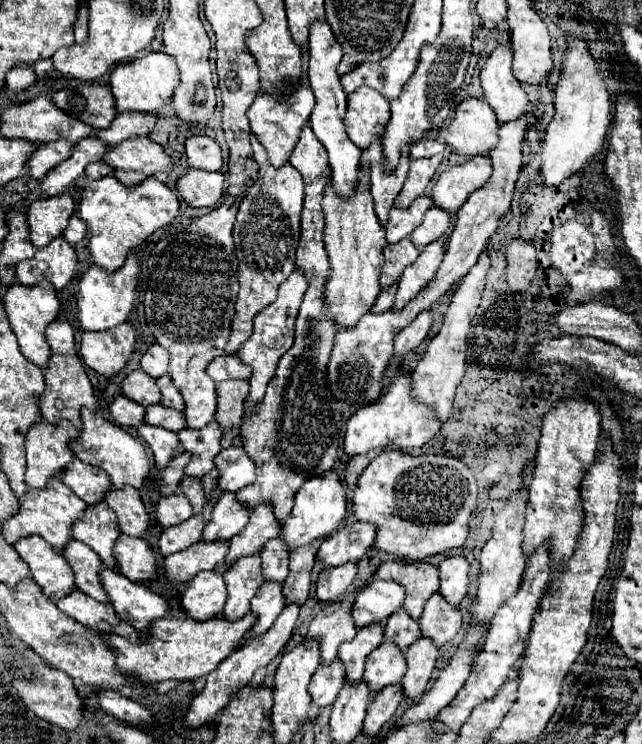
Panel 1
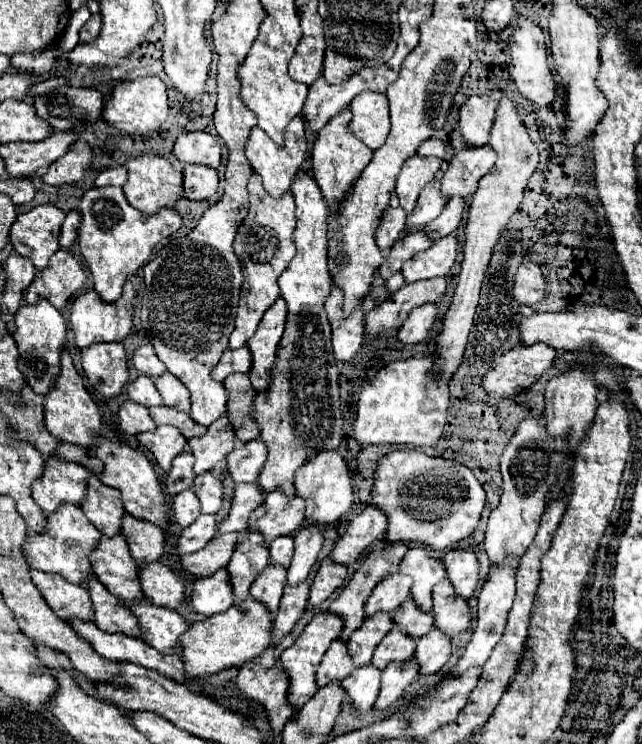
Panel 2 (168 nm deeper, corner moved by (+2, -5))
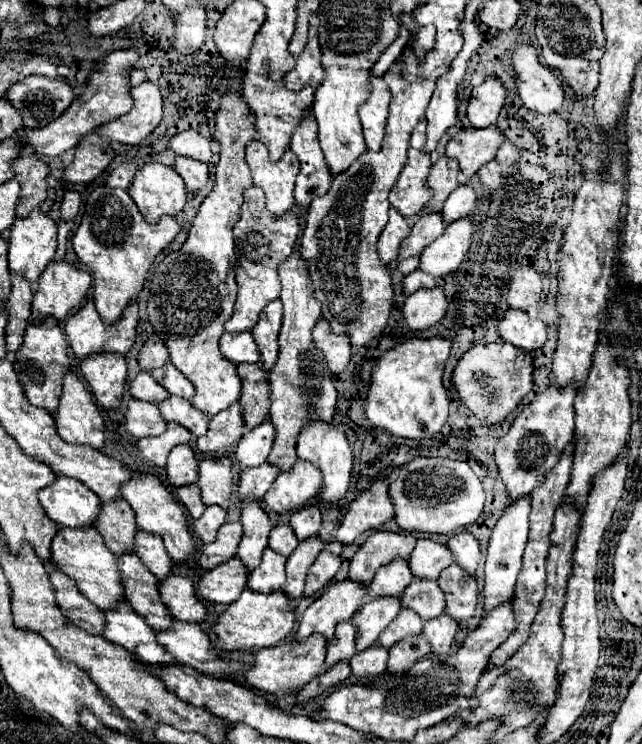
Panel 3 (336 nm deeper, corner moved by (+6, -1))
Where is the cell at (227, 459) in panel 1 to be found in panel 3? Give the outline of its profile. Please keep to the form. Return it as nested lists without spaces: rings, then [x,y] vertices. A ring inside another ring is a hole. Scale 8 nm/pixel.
[[[271,420],[261,422],[257,428],[243,434],[237,444],[237,462],[241,468],[259,466],[267,460],[275,442],[275,426]]]

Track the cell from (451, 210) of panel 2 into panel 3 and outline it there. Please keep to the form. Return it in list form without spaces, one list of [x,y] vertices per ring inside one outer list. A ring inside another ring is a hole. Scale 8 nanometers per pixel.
[[[469,184],[457,186],[443,204],[443,222],[451,224],[451,222],[471,214],[475,210],[475,202],[477,202],[477,194],[475,194],[473,186],[469,186]]]

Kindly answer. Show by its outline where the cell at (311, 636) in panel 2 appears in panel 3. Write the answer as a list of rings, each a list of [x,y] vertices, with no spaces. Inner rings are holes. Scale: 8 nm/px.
[[[341,580],[325,588],[325,592],[305,610],[295,640],[305,642],[313,632],[325,634],[327,642],[331,642],[335,624],[339,620],[351,620],[351,616],[363,606],[367,596],[367,586],[357,580]]]

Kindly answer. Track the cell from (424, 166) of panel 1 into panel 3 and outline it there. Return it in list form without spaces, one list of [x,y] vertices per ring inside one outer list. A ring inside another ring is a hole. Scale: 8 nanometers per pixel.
[[[409,148],[409,160],[407,160],[405,168],[401,170],[397,184],[393,186],[393,190],[389,194],[391,206],[403,218],[415,216],[429,206],[429,200],[433,198],[431,188],[425,184],[425,180],[429,176],[429,168],[431,168],[429,154]]]

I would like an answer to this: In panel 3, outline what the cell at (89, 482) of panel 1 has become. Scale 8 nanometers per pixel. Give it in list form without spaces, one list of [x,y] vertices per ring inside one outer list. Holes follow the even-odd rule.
[[[123,498],[101,506],[95,530],[103,536],[107,548],[115,554],[133,554],[133,540],[139,526],[135,522],[133,508]]]

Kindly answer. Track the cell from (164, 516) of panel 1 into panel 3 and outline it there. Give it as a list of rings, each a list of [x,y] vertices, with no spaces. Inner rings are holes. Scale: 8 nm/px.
[[[187,484],[187,486],[177,488],[177,496],[185,504],[185,508],[189,510],[191,518],[199,518],[205,512],[205,508],[207,508],[201,502],[201,492],[199,492],[199,486],[197,484]]]

